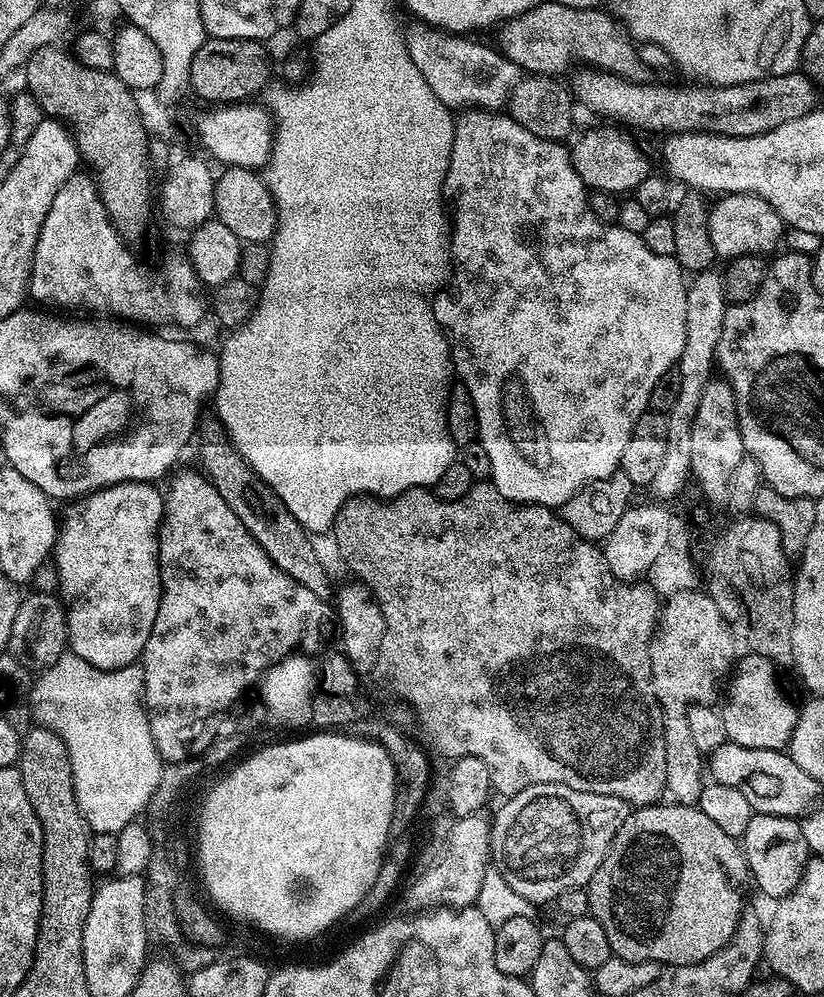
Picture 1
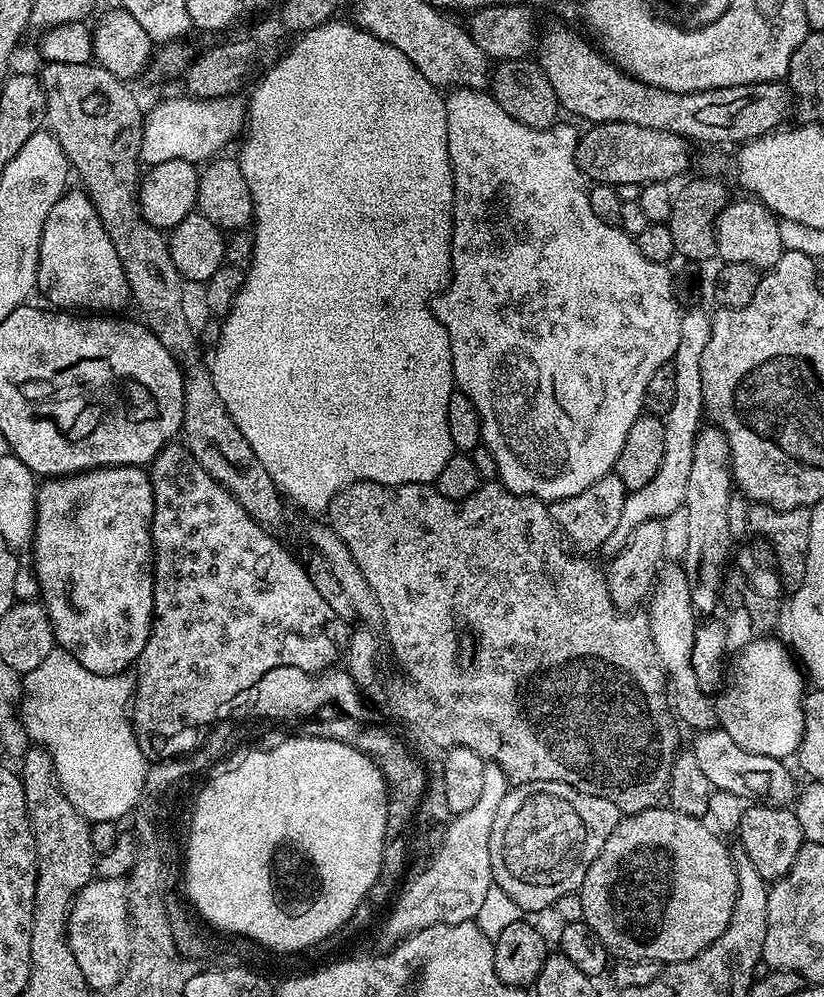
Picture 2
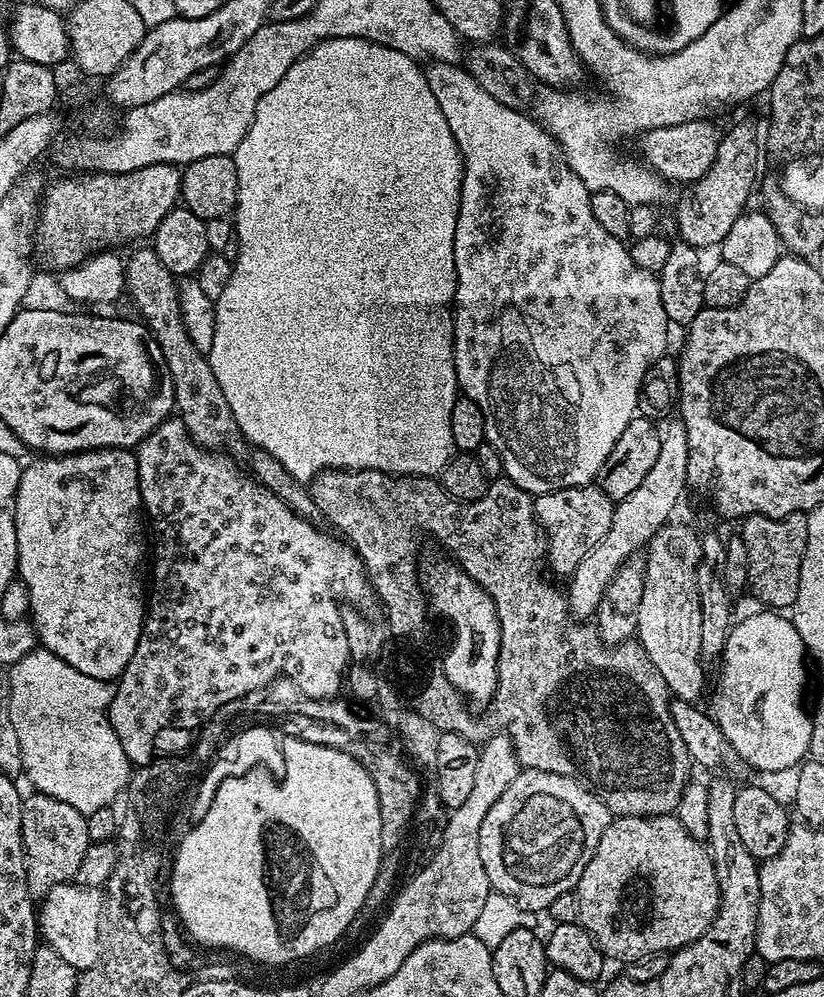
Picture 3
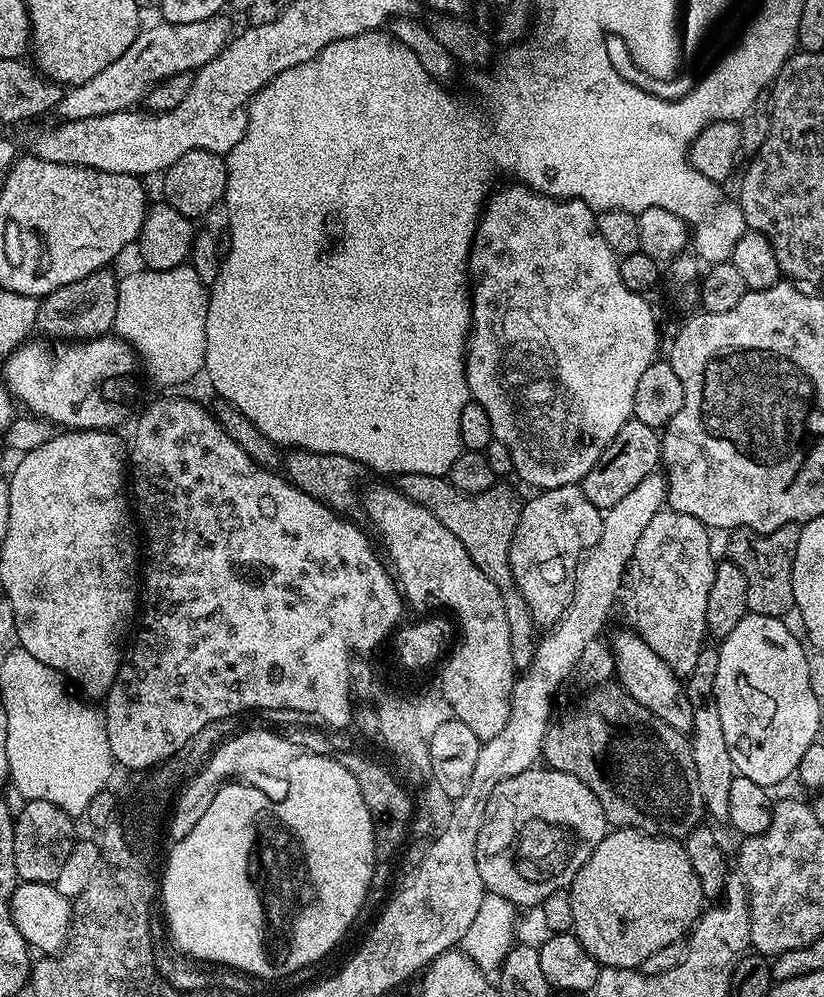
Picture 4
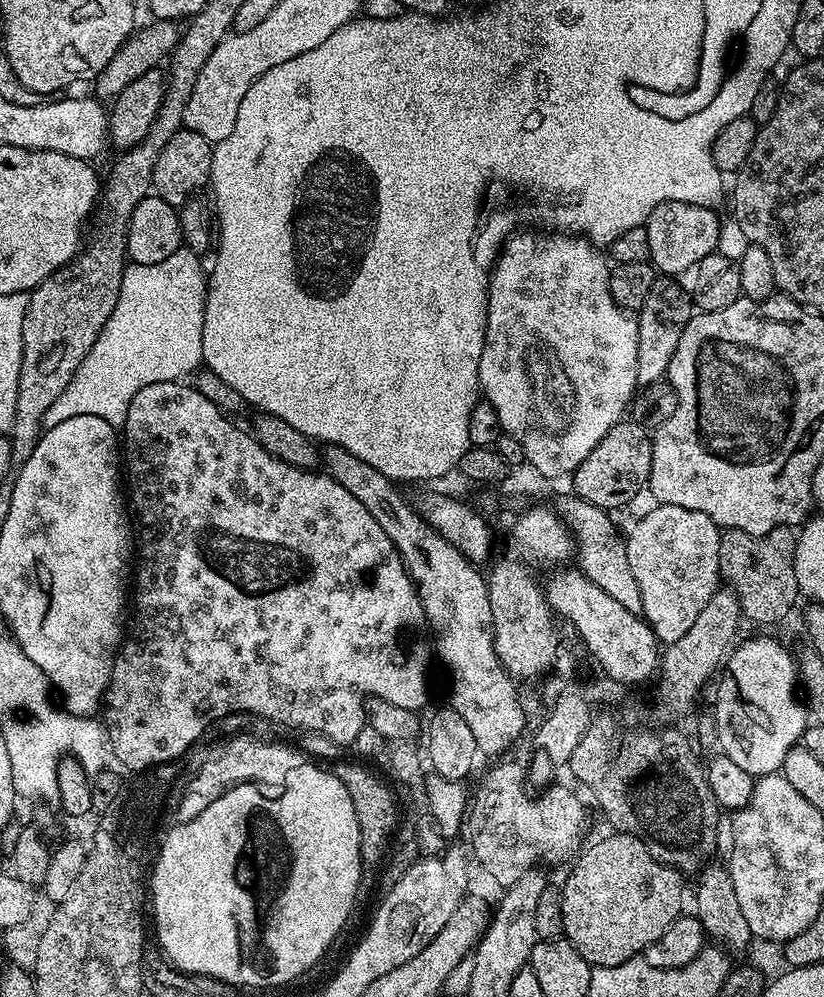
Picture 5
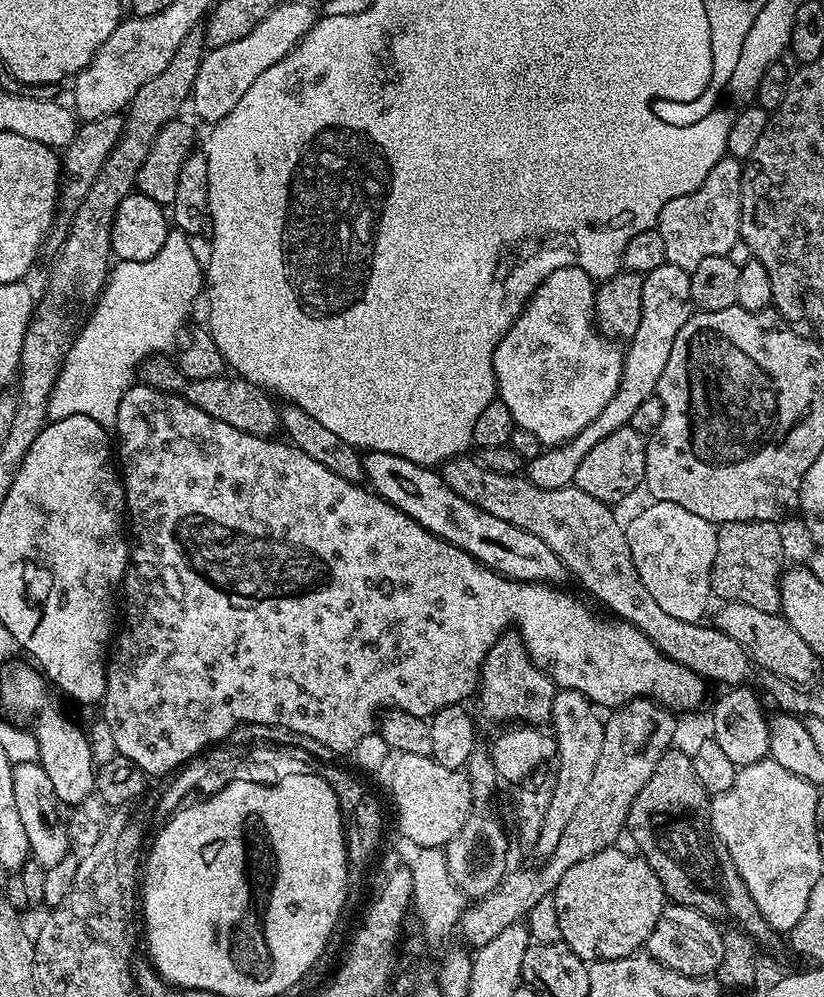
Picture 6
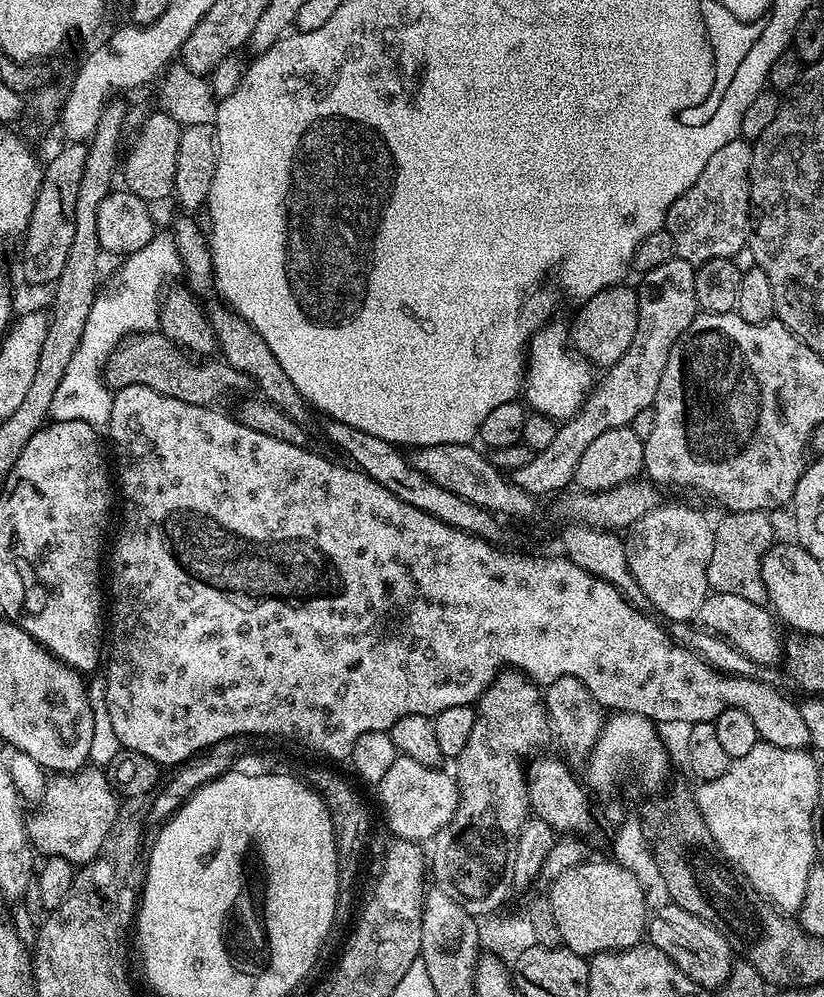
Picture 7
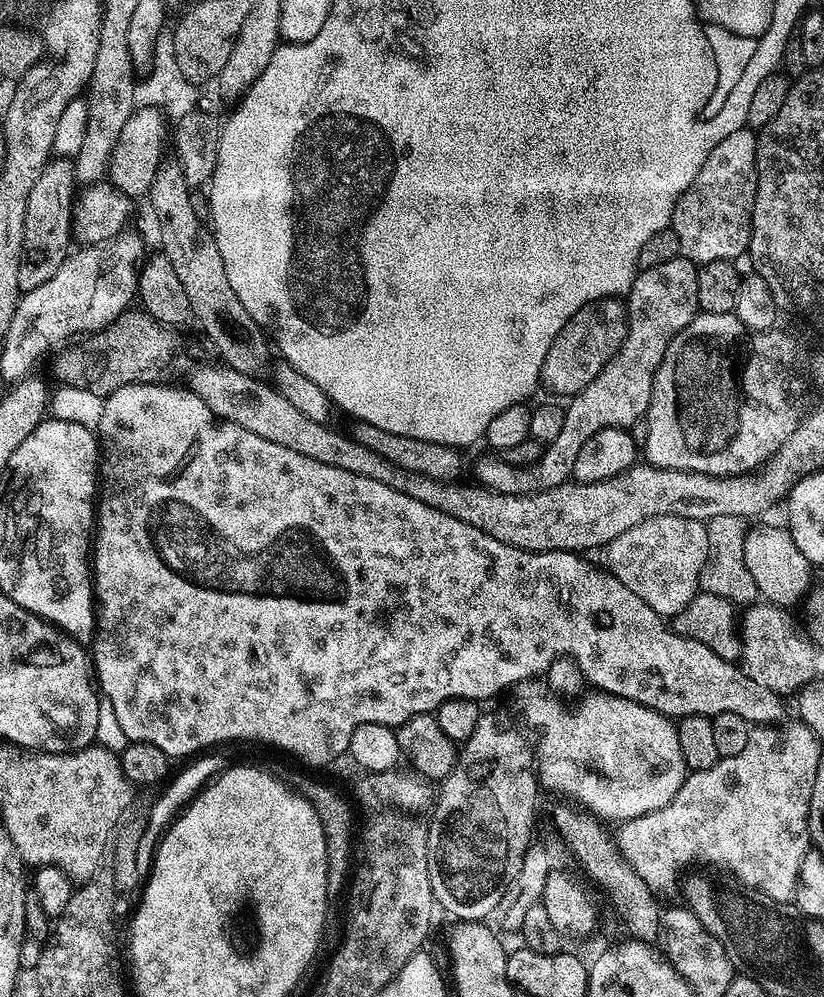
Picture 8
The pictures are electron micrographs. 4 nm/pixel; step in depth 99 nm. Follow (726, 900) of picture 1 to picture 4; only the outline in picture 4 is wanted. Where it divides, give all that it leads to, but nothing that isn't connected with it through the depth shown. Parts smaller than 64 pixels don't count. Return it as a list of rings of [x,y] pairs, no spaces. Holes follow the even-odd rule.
[[[636,828],[608,830],[578,870],[568,893],[570,906],[574,909],[572,932],[584,949],[606,968],[639,969],[640,964],[646,962],[650,954],[662,950],[662,946],[681,943],[700,919],[706,904],[702,882],[698,874],[694,874],[694,866],[690,864],[683,843],[670,836],[657,836]]]

